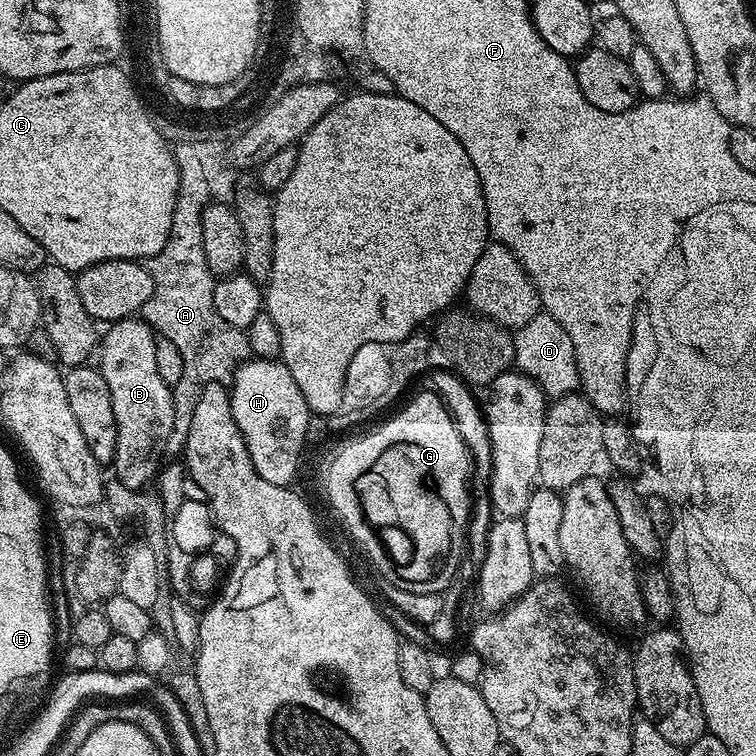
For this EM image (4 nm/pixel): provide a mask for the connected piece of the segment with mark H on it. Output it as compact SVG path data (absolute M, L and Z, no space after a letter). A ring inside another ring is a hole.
M248 358L237 367L230 381L230 391L234 422L246 442L246 450L250 450L254 470L258 470L266 482L274 482L274 486L289 487L293 483L296 451L305 453L300 441L310 415L306 398L302 398L302 390L298 390L298 382L294 382L294 374L290 374L279 359Z

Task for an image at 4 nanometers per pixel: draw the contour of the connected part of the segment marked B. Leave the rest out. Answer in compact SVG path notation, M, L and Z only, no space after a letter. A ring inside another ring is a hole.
M129 318L127 320L114 320L107 325L108 328L103 329L102 339L98 344L98 360L100 356L100 361L98 361L98 367L102 378L106 378L106 390L110 390L110 406L114 406L114 418L116 419L116 429L118 430L118 442L116 443L116 449L114 450L114 458L111 462L111 467L116 468L115 479L122 486L127 488L139 488L141 490L147 489L148 484L157 479L158 473L162 467L162 461L165 459L166 453L164 447L166 442L170 438L170 430L174 430L174 398L172 397L172 385L162 382L162 377L158 375L158 362L154 359L154 350L156 349L156 341L158 339L157 333L146 323L143 318Z

